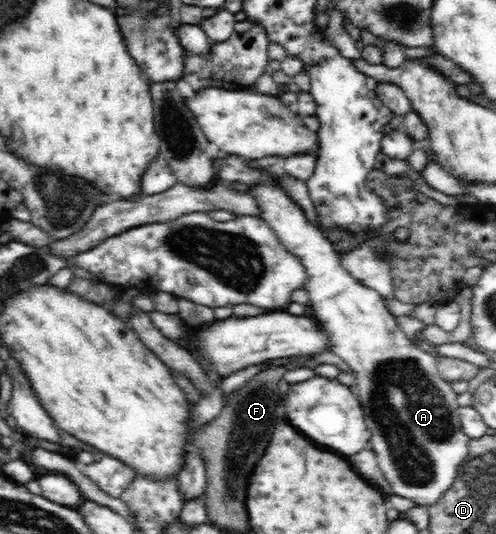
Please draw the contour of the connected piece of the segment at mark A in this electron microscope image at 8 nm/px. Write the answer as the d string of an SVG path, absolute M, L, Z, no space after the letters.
M278 179L249 187L248 190L257 199L257 205L261 209L258 216L267 221L287 251L301 259L309 275L309 282L305 282L303 286L309 297L307 314L329 334L331 351L340 356L352 372L356 372L355 395L362 404L364 419L372 434L368 449L376 455L379 469L393 489L393 494L410 498L417 505L435 504L454 486L457 474L468 458L469 442L472 440L460 426L458 394L453 391L449 381L439 374L437 357L411 342L395 321L395 316L385 307L382 296L372 288L363 286L345 270L332 243L327 239L327 234L308 220L302 207L297 206L280 188Z

